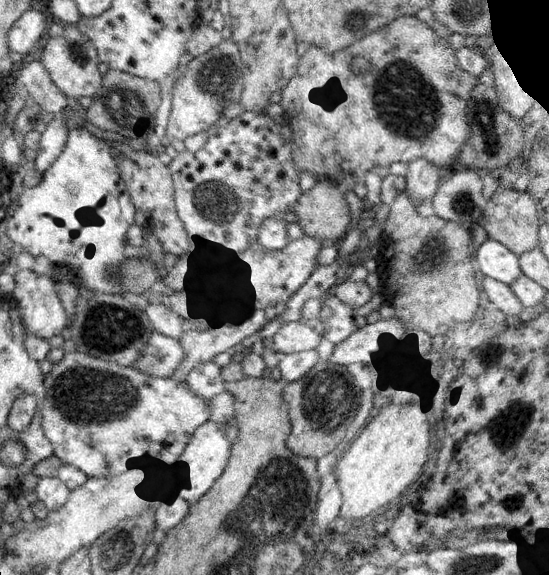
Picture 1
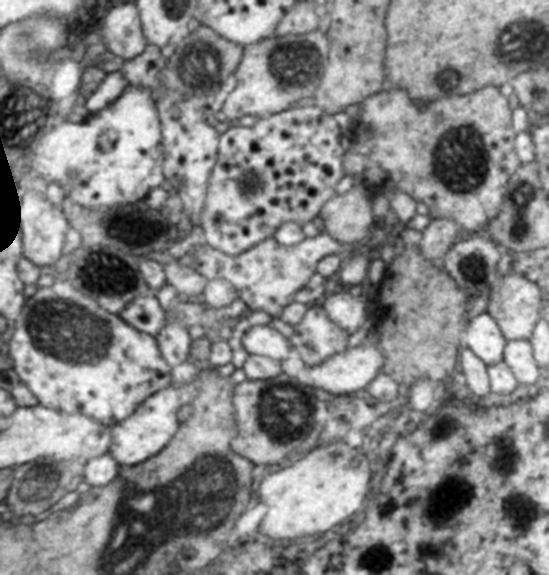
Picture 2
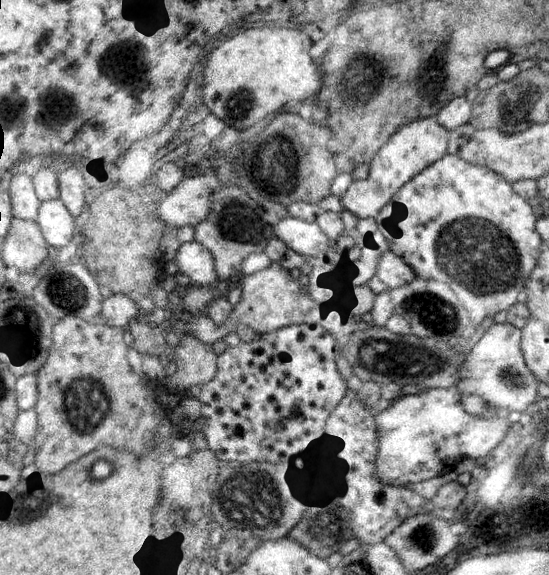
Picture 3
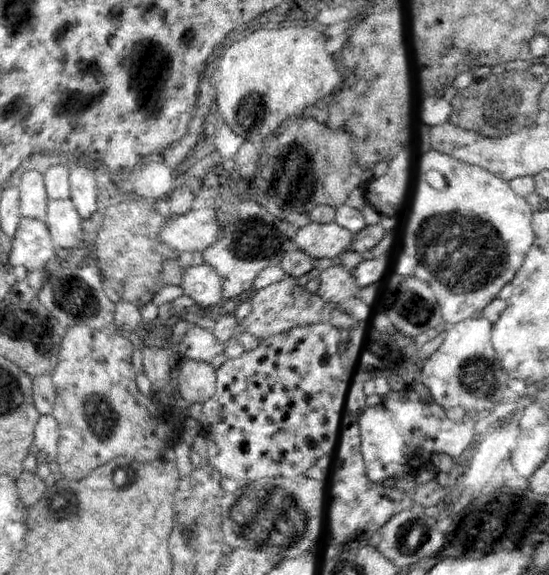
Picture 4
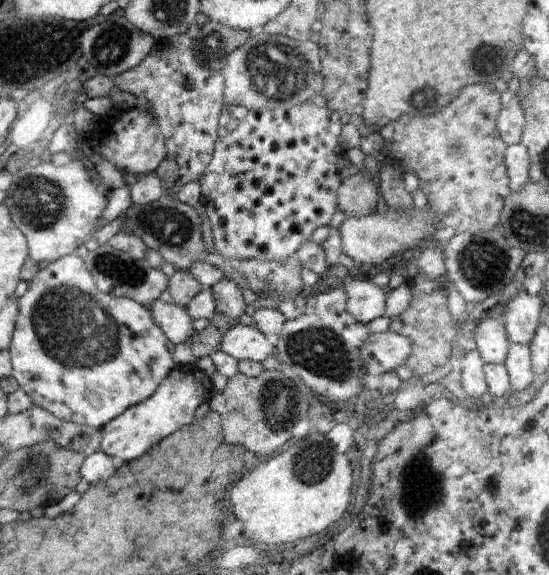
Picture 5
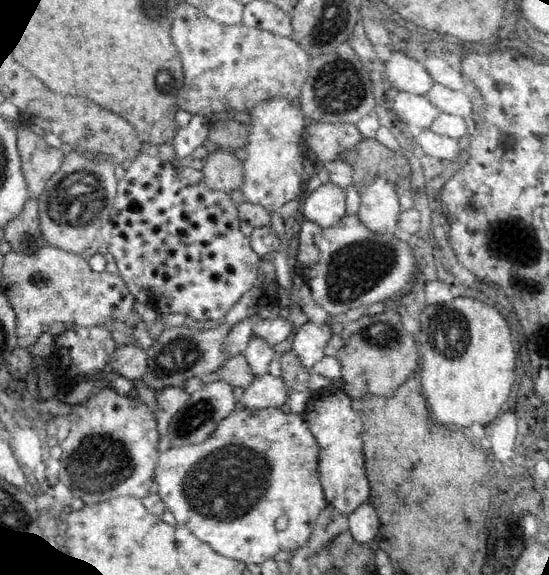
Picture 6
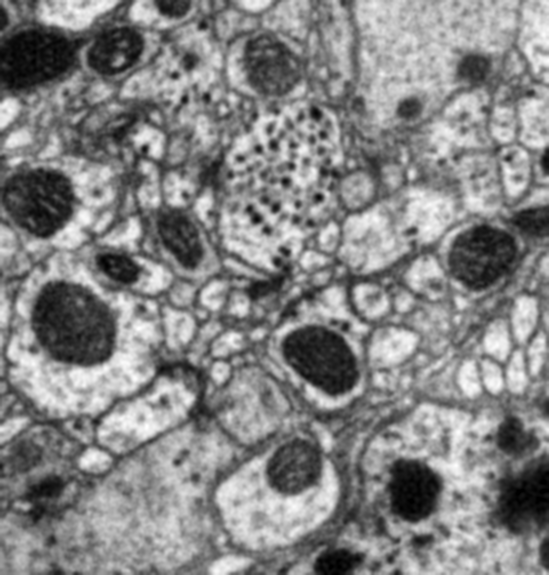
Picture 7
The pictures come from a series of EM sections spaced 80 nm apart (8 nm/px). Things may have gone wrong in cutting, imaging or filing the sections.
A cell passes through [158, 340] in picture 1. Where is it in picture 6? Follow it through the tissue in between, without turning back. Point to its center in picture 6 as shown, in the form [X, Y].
[266, 390]

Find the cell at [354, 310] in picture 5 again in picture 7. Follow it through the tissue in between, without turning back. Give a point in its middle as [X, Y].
[373, 303]

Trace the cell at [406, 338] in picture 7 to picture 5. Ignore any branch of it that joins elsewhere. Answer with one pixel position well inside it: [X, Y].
[383, 352]

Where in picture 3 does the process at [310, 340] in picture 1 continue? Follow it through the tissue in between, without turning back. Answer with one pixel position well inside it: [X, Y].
[304, 235]

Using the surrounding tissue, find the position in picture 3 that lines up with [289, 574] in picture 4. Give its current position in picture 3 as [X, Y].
[270, 556]

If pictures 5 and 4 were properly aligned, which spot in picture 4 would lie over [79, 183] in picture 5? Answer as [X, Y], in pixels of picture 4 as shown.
[439, 395]

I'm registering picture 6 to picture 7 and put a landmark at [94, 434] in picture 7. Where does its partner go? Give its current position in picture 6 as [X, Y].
[338, 511]

